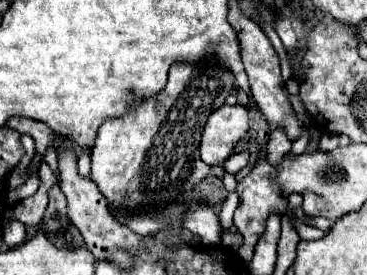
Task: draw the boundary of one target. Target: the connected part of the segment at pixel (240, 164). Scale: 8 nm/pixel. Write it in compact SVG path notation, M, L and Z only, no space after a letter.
M241 151L241 153L233 153L227 161L225 161L225 169L229 171L229 173L239 173L243 167L247 167L247 163L249 163L249 151Z

